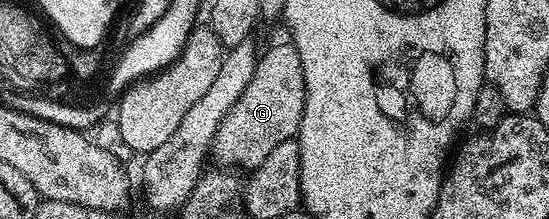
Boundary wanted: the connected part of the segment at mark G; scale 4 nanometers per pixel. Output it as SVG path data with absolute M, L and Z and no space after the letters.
M291 41L274 44L265 55L263 52L257 58L250 85L246 85L238 101L226 113L222 125L218 125L218 133L214 133L212 141L211 158L216 158L220 165L237 163L247 169L262 165L262 161L282 145L282 141L297 138L305 101L306 85L298 49Z

